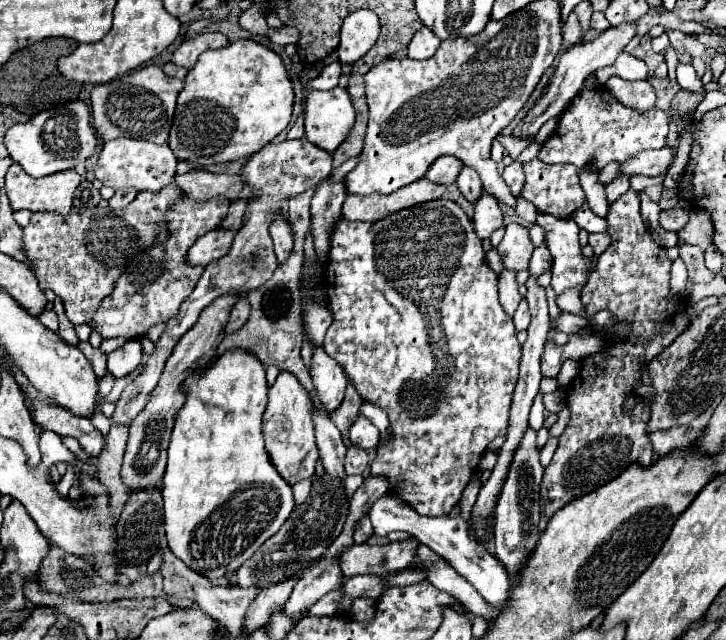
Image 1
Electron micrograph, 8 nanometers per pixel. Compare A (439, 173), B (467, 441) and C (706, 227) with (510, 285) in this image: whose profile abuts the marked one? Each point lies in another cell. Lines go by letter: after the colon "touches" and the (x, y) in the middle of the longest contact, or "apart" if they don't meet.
A: apart
B: touches (500, 299)
C: apart

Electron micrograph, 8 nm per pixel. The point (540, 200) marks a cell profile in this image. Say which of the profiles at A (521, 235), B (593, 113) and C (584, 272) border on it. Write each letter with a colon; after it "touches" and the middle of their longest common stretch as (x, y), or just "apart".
A: apart
B: touches (558, 162)
C: touches (555, 215)

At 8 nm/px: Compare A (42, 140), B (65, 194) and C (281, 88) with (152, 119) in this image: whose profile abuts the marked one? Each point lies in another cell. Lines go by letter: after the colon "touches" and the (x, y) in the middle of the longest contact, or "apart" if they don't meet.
A: touches (93, 125)
B: apart
C: touches (173, 112)

